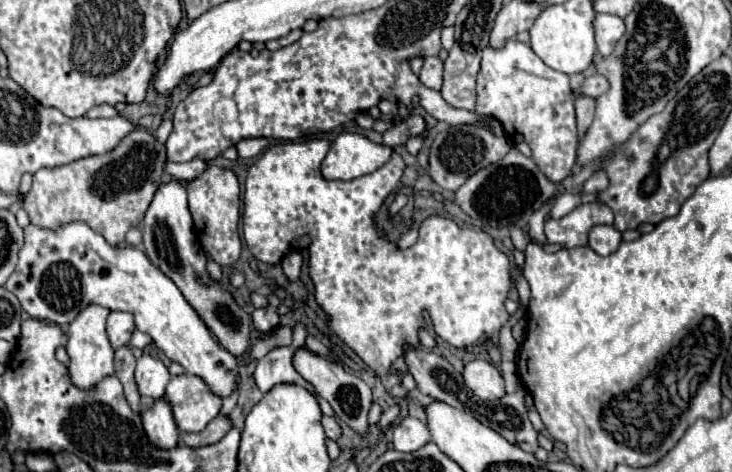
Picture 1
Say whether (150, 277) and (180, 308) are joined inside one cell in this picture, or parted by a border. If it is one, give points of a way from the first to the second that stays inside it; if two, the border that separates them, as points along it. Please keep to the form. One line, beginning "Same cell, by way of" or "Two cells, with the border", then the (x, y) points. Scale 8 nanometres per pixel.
Same cell, by way of (168, 291)

